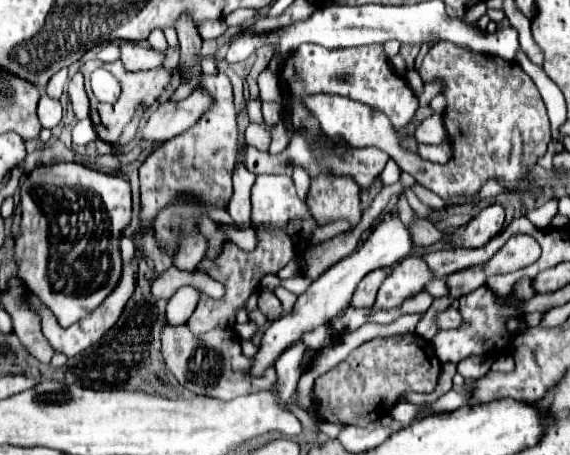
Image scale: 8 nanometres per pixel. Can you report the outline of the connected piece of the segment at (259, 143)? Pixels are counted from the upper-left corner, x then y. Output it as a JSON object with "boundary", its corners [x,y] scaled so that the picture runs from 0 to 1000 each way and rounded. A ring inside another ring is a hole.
{"boundary":[[[437,273],[433,286],[430,286],[430,303],[451,330],[468,330],[468,290],[461,290],[461,281],[447,281],[447,273]]]}

